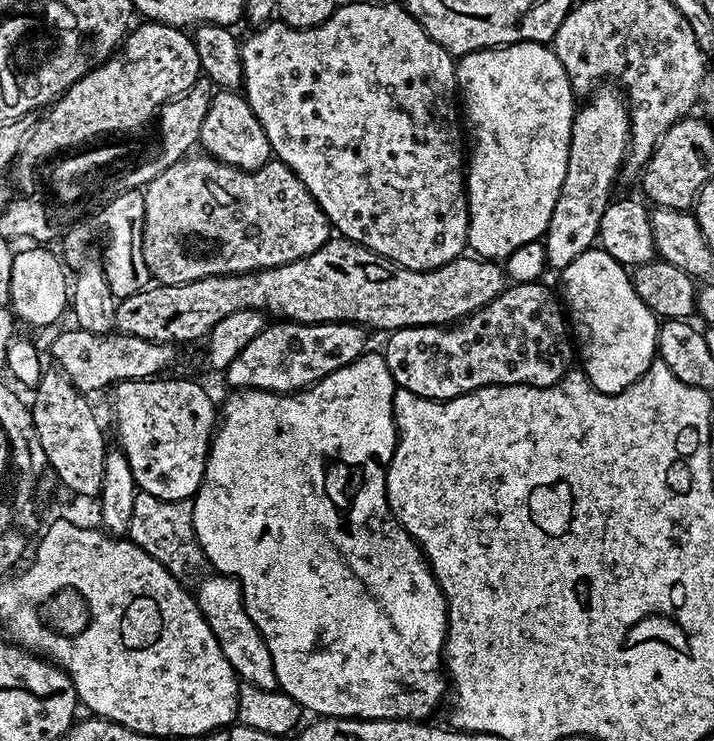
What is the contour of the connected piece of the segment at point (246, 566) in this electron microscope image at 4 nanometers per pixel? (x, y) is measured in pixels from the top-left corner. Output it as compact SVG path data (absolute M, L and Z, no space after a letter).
M365 354L352 364L347 364L345 368L339 368L330 373L326 378L322 378L311 388L305 388L295 394L277 394L275 392L257 392L255 390L244 390L239 394L232 394L228 400L228 405L222 408L222 423L218 431L213 435L210 451L208 453L208 465L204 468L204 482L196 491L194 499L191 501L192 528L196 532L196 541L200 544L200 550L204 553L204 559L210 565L213 564L217 573L233 577L240 583L240 591L244 594L244 605L258 630L264 635L264 640L268 643L268 649L274 662L276 671L276 682L279 691L285 692L290 698L294 698L300 703L301 709L317 712L315 715L320 718L335 718L337 720L411 720L413 722L424 722L429 719L428 715L440 704L440 699L450 688L449 681L445 673L441 671L444 660L444 641L448 639L448 600L442 594L440 583L436 580L428 559L425 558L419 544L413 540L407 530L396 521L392 511L388 508L388 491L386 490L386 478L388 477L388 464L396 452L396 442L398 433L396 430L396 413L392 407L396 384L392 381L392 375L388 369L388 364L384 361L383 355Z

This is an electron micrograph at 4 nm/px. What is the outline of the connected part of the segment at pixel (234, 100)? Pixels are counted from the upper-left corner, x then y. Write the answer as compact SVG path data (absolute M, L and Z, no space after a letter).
M220 90L212 97L206 122L202 122L200 144L203 151L221 164L230 164L244 172L257 172L263 164L273 159L270 138L258 122L254 110L248 104L246 95L236 90Z

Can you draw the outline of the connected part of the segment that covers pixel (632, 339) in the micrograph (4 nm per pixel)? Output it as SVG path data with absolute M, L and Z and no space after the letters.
M599 246L578 254L578 258L562 269L559 276L564 287L562 300L570 317L571 331L578 341L578 360L584 363L584 375L593 388L607 396L625 392L646 374L653 360L657 359L658 318L639 296L629 269Z

